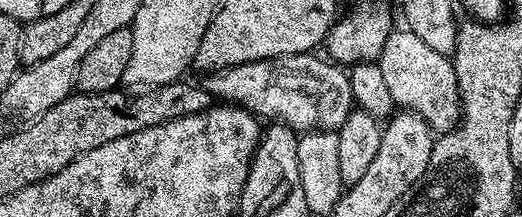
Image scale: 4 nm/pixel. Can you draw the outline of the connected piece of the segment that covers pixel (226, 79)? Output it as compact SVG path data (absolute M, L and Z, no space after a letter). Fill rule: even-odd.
M317 53L285 54L279 58L256 60L248 64L236 64L227 70L216 70L205 75L200 85L209 92L211 99L221 100L226 104L242 107L243 110L257 116L259 119L273 120L275 123L285 123L295 132L307 130L339 131L348 120L351 110L355 109L352 94L352 84L349 73L341 65L327 60L325 57L317 58Z

